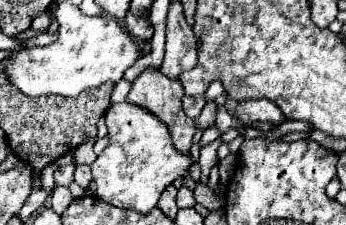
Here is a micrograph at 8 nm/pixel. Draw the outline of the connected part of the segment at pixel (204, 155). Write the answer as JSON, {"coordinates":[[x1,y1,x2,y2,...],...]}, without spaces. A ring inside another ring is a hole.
{"coordinates":[[219,136,217,140,213,140,211,144,207,144,205,148,201,148,201,156,199,156,199,166,201,166,201,182,207,184,207,178,209,178,209,170,213,166,217,166,219,158,217,158,217,148,221,146,223,142,223,136]]}

